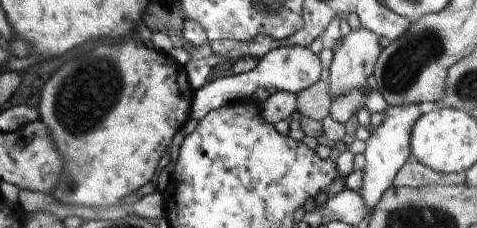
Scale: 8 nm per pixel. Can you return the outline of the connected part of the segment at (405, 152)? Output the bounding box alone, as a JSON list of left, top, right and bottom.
[356,105,423,210]

